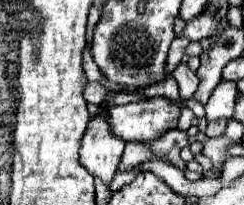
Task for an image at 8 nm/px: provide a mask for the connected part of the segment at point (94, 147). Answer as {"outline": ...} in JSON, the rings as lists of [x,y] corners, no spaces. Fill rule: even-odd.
{"outline":[[[95,118],[89,122],[81,140],[81,164],[93,178],[99,178],[105,186],[109,186],[117,172],[123,148],[125,142],[111,134],[105,118]]]}

